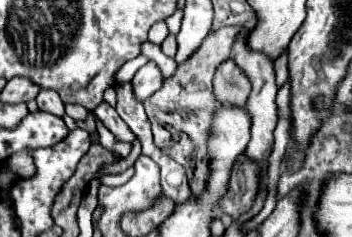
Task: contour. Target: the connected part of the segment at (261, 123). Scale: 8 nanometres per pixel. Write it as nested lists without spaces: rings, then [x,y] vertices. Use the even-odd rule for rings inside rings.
[[[244,28],[236,42],[234,42],[234,62],[246,72],[246,76],[250,78],[252,82],[252,92],[250,92],[250,98],[248,98],[248,112],[252,116],[252,140],[246,148],[246,158],[250,162],[266,162],[266,158],[270,156],[272,152],[272,144],[274,144],[274,128],[276,128],[276,122],[278,122],[278,108],[276,108],[276,92],[278,92],[278,86],[276,86],[276,78],[274,78],[274,66],[272,66],[272,60],[268,56],[262,56],[258,52],[252,52],[250,48],[246,48],[246,34],[248,34],[250,28]]]

